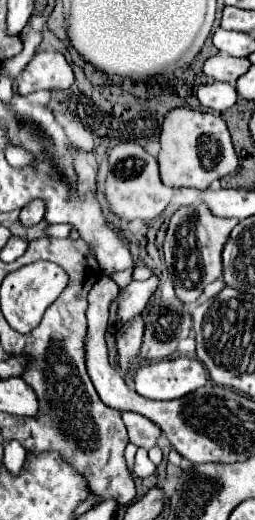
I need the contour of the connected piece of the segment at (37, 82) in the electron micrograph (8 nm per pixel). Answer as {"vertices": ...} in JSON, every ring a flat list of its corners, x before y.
{"vertices":[[40,51,18,77,18,93,28,95,40,89,68,89,74,83,72,67,58,51]]}

